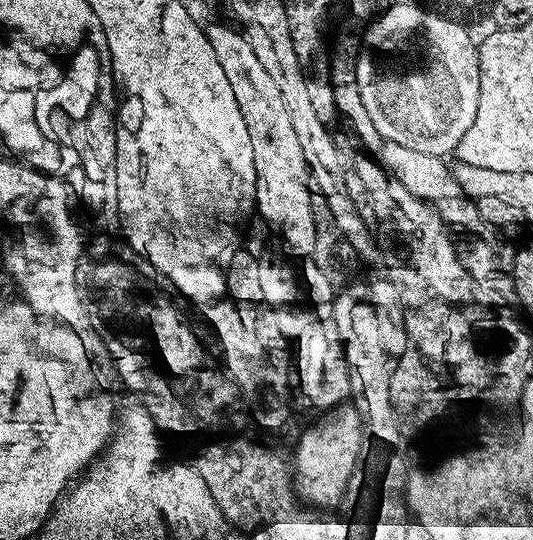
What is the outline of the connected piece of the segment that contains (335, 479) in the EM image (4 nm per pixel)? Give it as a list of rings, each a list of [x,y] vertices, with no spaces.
[[[337,405],[323,416],[321,423],[316,423],[300,439],[300,444],[294,451],[294,491],[297,496],[309,508],[316,507],[340,507],[340,499],[346,493],[346,481],[358,469],[356,458],[360,455],[360,439],[362,440],[362,428],[358,413],[351,406]]]

